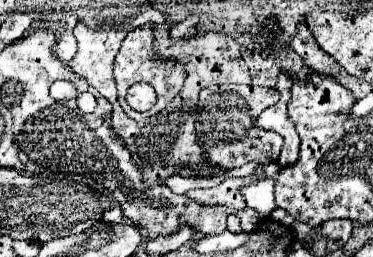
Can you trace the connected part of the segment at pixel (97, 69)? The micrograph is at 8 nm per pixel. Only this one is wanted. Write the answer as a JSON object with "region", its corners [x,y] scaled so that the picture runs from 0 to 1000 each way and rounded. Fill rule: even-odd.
{"region":[[[206,93],[201,101],[201,148],[206,148],[206,171],[212,171],[212,195],[206,195],[206,218],[185,241],[185,257],[196,265],[196,280],[206,280],[212,296],[223,296],[244,335],[255,335],[265,350],[271,374],[287,381],[287,397],[298,397],[303,412],[303,436],[298,436],[298,490],[303,506],[314,514],[314,459],[324,467],[346,467],[346,451],[335,444],[319,397],[314,389],[314,350],[308,350],[308,307],[303,300],[303,253],[308,218],[324,187],[324,163],[335,148],[335,125],[346,125],[340,109],[244,109],[244,101],[223,101],[223,93]]]}

